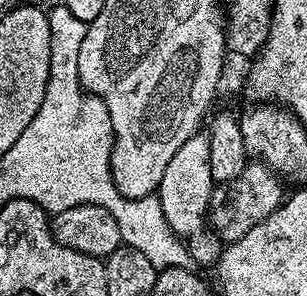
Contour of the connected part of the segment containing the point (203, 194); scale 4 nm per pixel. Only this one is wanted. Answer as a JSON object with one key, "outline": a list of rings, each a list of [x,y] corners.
{"outline":[[[199,134],[188,138],[188,142],[184,142],[184,146],[176,150],[172,162],[168,162],[168,170],[164,170],[164,178],[160,178],[156,195],[162,203],[168,226],[184,241],[190,252],[190,259],[195,265],[197,263],[213,265],[222,255],[223,245],[219,237],[208,230],[210,196],[214,193],[215,187],[214,181],[210,179],[206,136]]]}

